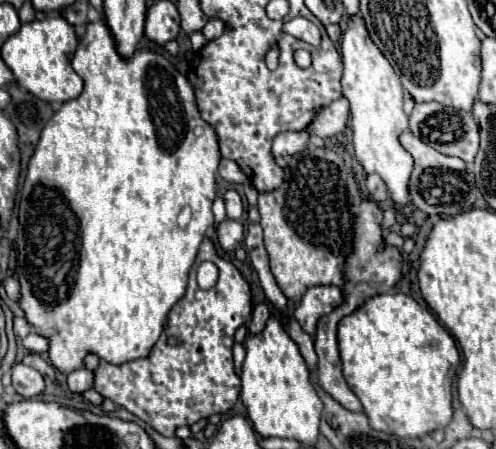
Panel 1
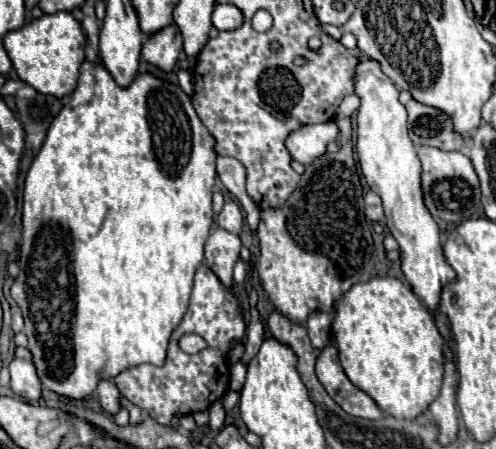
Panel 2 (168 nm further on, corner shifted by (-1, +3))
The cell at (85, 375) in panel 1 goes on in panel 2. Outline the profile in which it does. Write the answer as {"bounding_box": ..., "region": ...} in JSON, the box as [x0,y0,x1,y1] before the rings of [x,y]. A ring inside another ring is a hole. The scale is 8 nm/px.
{"bounding_box":[94,379,120,415],"region":[[[108,379],[98,381],[98,387],[96,387],[94,393],[98,395],[98,401],[100,401],[100,405],[104,407],[104,411],[108,411],[108,413],[114,415],[114,413],[120,409],[120,405],[118,405],[120,393],[118,393],[118,389],[114,387],[112,381],[108,381]]]}

